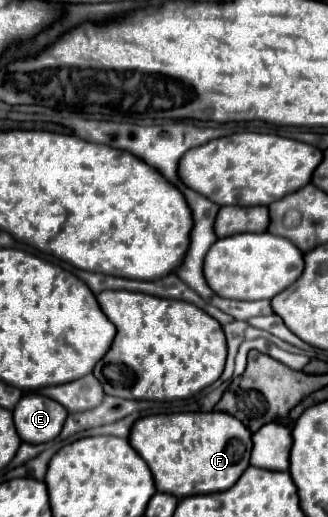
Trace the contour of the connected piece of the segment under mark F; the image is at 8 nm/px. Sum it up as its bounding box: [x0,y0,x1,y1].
[128,411,252,498]

